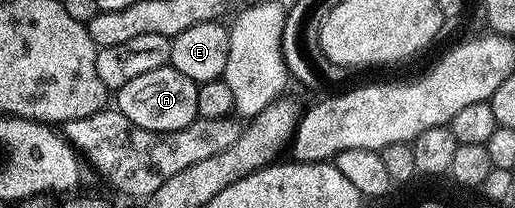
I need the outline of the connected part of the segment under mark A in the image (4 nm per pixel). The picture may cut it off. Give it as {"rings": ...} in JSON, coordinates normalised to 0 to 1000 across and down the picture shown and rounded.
{"rings":[[[330,313],[258,370],[249,404],[225,433],[225,529],[262,601],[293,635],[340,635],[355,620],[384,558],[381,514],[383,409],[367,370]]]}

